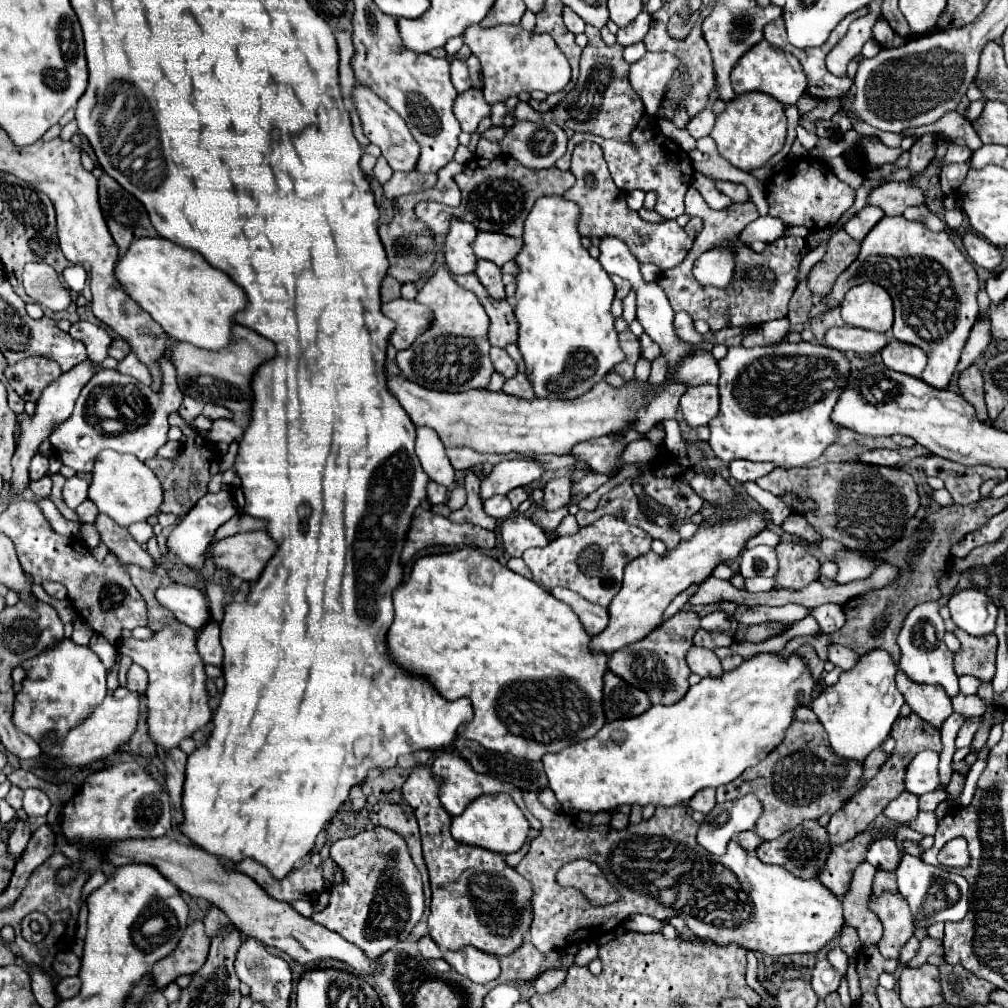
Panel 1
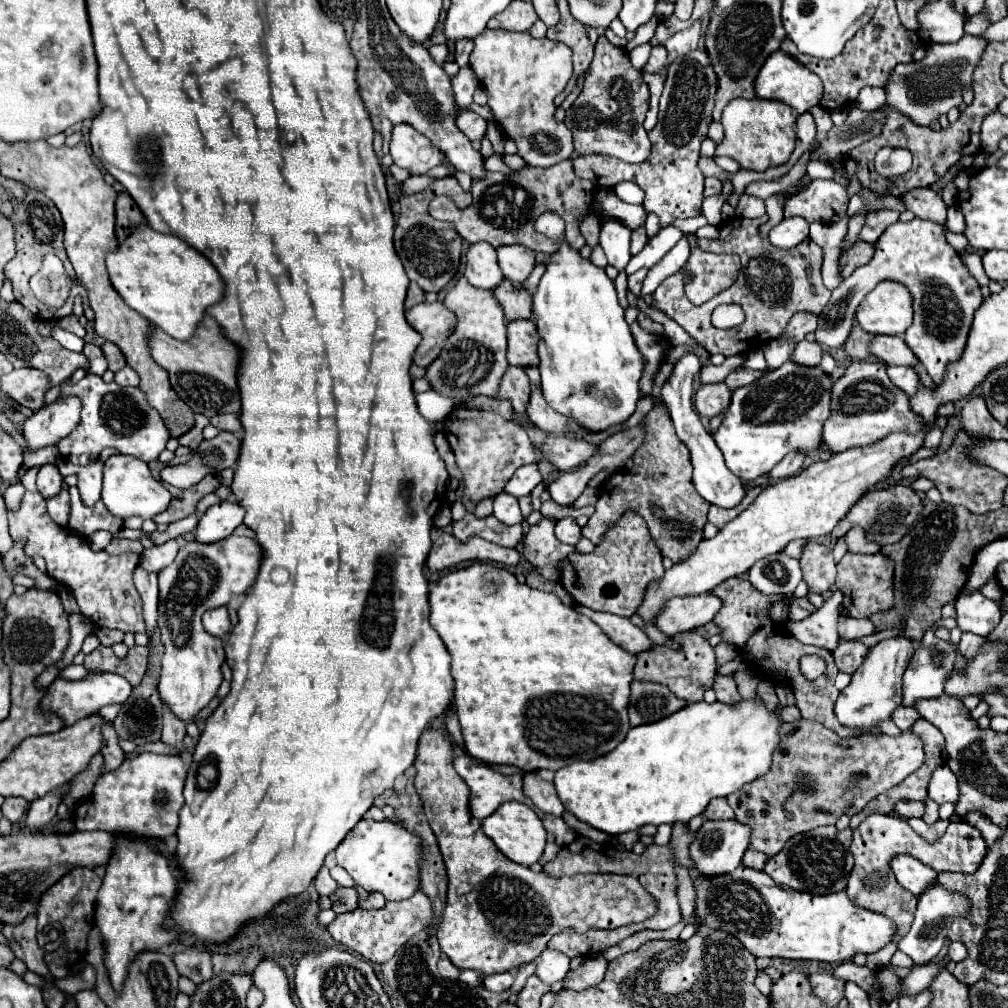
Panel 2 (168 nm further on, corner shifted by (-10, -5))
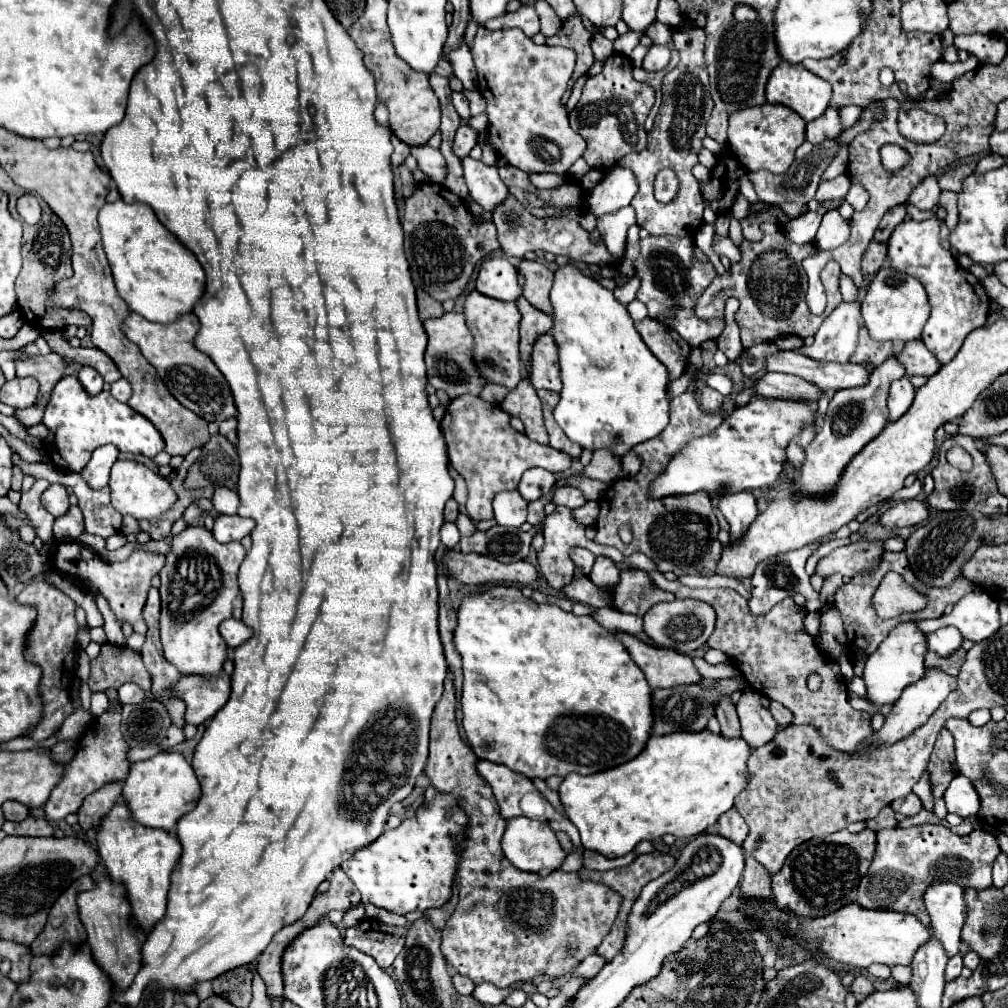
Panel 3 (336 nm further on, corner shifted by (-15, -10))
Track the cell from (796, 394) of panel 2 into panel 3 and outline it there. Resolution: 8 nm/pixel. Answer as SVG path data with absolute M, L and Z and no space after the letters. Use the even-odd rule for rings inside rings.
M754 395L744 407L734 409L734 415L722 421L722 425L712 431L710 435L704 435L696 441L692 441L684 451L680 451L666 467L666 471L650 485L652 497L668 497L668 495L684 495L684 493L696 493L706 491L708 495L714 495L722 487L730 487L732 491L752 491L770 487L782 473L782 467L786 463L786 447L794 435L798 435L804 427L804 423L814 425L816 423L816 405L812 401L790 401L790 399L766 399Z

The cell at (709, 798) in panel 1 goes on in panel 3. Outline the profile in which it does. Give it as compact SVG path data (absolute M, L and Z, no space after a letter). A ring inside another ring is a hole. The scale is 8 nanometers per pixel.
M732 807L730 811L726 811L720 819L718 819L718 833L728 837L730 841L736 841L742 845L744 837L748 835L748 825L742 819L742 815Z

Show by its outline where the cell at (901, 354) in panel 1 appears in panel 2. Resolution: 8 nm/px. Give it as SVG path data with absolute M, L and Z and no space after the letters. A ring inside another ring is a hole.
M887 366L887 374L891 378L891 382L901 390L905 392L907 396L913 396L915 390L919 388L919 378L917 378L917 372L909 366Z

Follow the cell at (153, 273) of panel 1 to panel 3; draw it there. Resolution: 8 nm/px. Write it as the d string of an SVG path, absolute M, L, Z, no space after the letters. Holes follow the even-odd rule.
M122 199L106 203L98 215L102 245L114 275L118 295L132 313L154 323L174 323L202 299L206 273L192 251L188 251L144 203L126 203Z

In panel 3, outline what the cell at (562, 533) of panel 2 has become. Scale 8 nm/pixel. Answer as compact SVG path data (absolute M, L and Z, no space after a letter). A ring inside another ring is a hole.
M574 545L574 547L570 547L570 559L572 559L578 567L582 567L586 575L590 575L590 569L592 569L592 563L594 563L596 557L594 557L594 553L588 551L586 547Z

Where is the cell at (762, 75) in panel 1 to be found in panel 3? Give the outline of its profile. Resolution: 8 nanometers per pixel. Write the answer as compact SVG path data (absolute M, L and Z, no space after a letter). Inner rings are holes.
M782 61L766 83L766 101L794 109L804 121L820 117L830 103L828 81L816 77L800 63Z

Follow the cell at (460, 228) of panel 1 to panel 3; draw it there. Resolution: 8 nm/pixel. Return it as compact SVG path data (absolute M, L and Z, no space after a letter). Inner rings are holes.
M490 257L482 263L478 271L476 291L500 301L516 301L522 295L516 277L516 267L508 259Z

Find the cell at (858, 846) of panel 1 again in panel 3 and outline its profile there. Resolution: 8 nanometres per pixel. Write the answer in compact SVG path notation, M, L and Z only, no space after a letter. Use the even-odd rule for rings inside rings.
M942 825L920 827L892 827L876 833L876 853L868 873L858 885L858 903L866 909L888 909L910 913L926 927L930 917L922 903L922 891L932 881L956 881L960 887L986 889L992 885L992 861L1000 853L998 841L984 829L970 835L956 835Z

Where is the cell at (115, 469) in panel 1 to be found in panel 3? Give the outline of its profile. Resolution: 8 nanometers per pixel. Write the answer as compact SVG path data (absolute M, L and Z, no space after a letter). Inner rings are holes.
M116 461L110 471L110 489L114 509L134 519L156 519L176 503L176 493L170 483L138 461Z

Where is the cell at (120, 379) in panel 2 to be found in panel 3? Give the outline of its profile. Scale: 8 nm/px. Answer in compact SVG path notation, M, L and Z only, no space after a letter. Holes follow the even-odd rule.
M122 377L122 379L118 379L118 381L114 381L112 383L112 395L118 399L118 401L122 401L122 403L126 403L130 397L132 397L132 385Z

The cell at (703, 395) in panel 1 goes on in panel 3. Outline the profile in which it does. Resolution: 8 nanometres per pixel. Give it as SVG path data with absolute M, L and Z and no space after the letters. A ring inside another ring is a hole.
M702 387L698 401L700 401L702 411L706 411L706 413L716 413L724 405L724 397L712 387Z

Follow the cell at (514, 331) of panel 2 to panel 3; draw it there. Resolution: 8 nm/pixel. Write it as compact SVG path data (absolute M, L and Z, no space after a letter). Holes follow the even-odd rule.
M544 333L536 339L530 353L530 371L528 381L536 389L560 391L560 367L556 365L556 345L550 333Z

